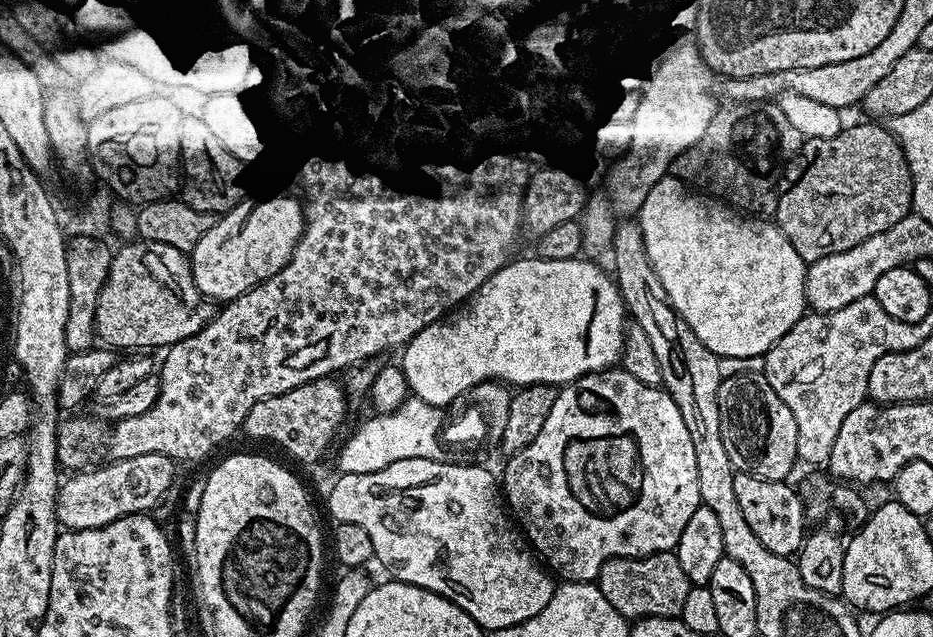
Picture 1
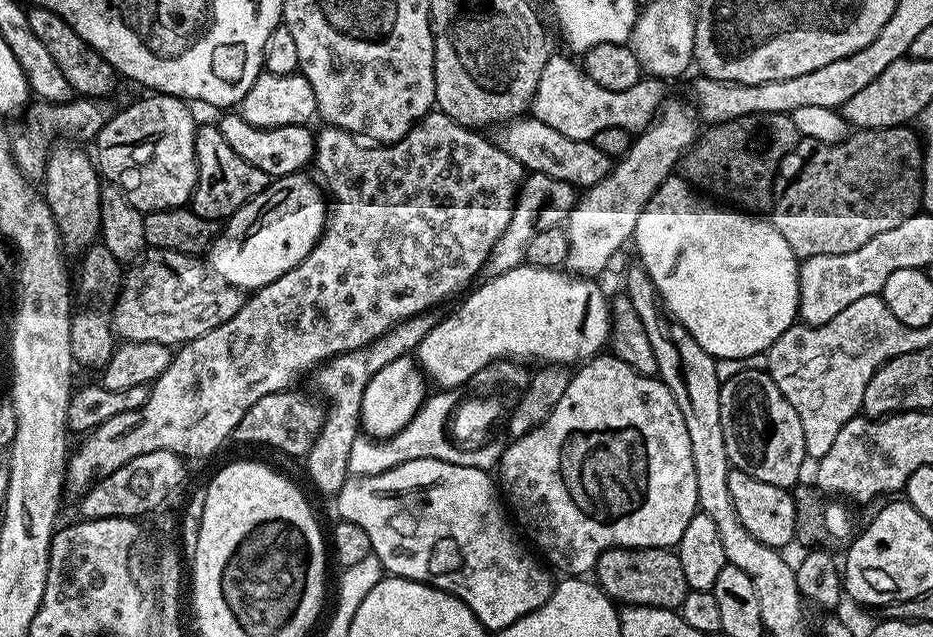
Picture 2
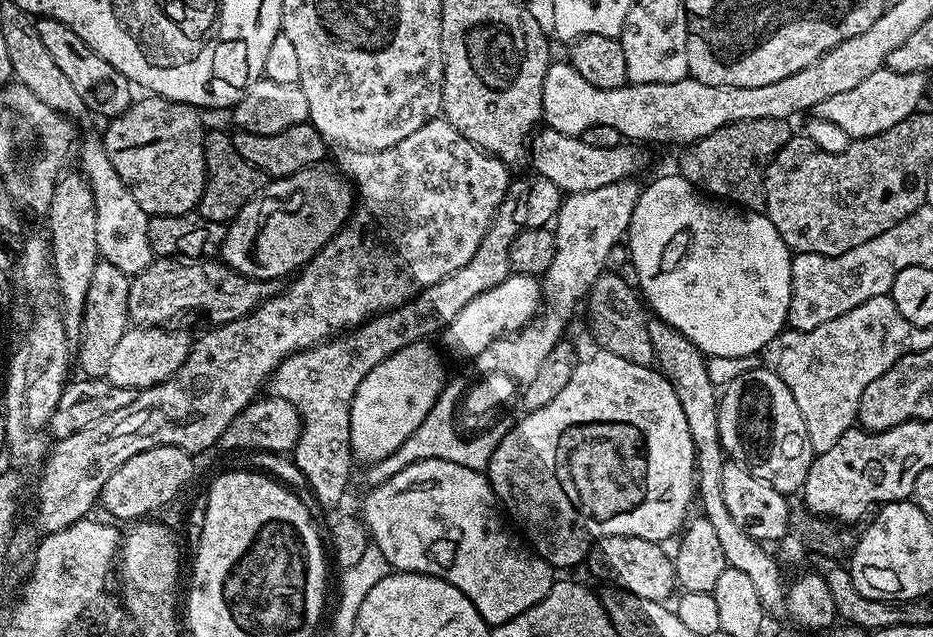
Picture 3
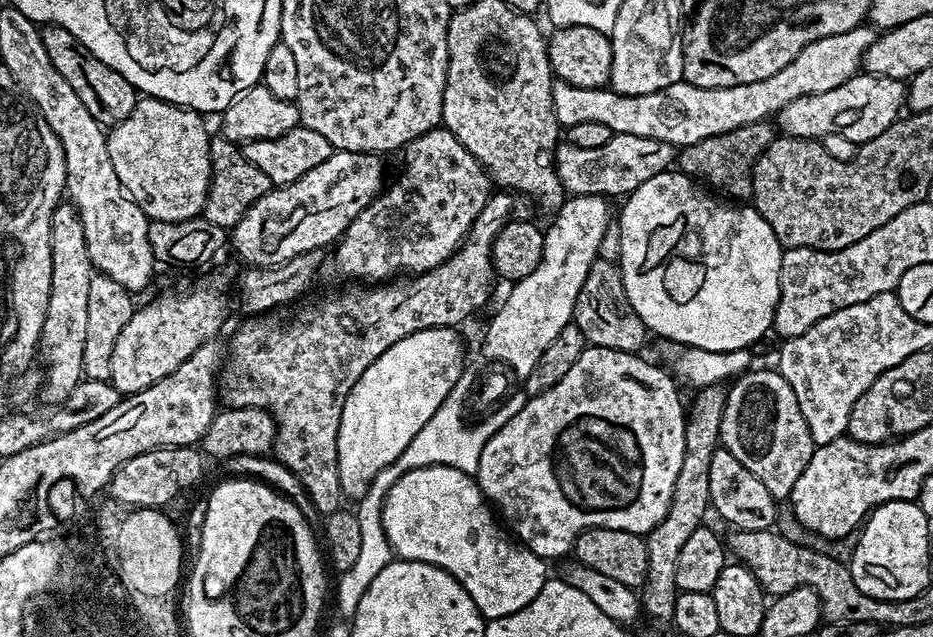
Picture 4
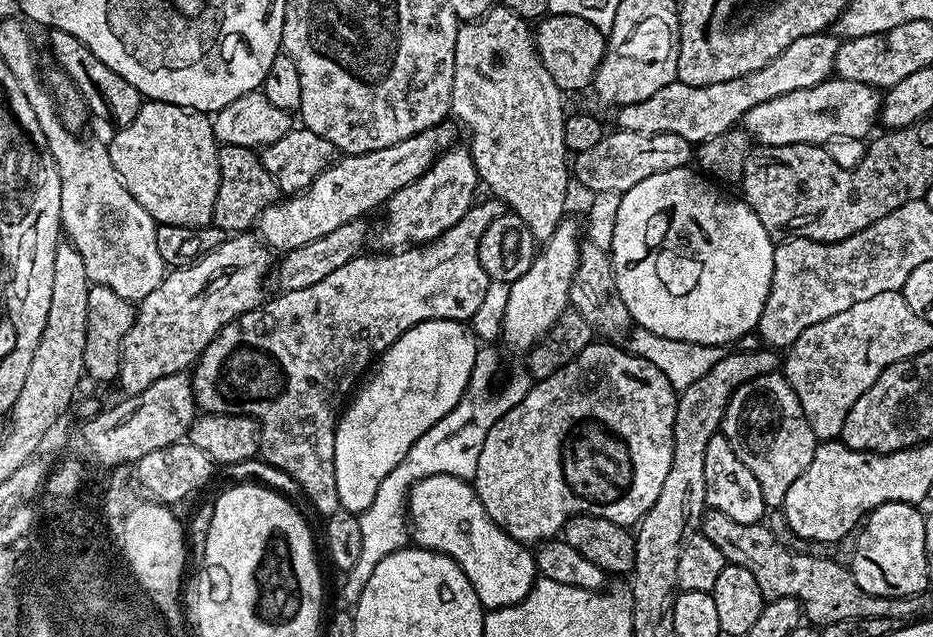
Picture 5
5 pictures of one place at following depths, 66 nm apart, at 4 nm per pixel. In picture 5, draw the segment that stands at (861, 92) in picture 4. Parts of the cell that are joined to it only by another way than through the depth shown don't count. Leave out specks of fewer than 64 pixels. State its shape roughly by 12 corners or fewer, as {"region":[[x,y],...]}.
{"region":[[829,78],[746,110],[757,145],[864,140],[882,96]]}

